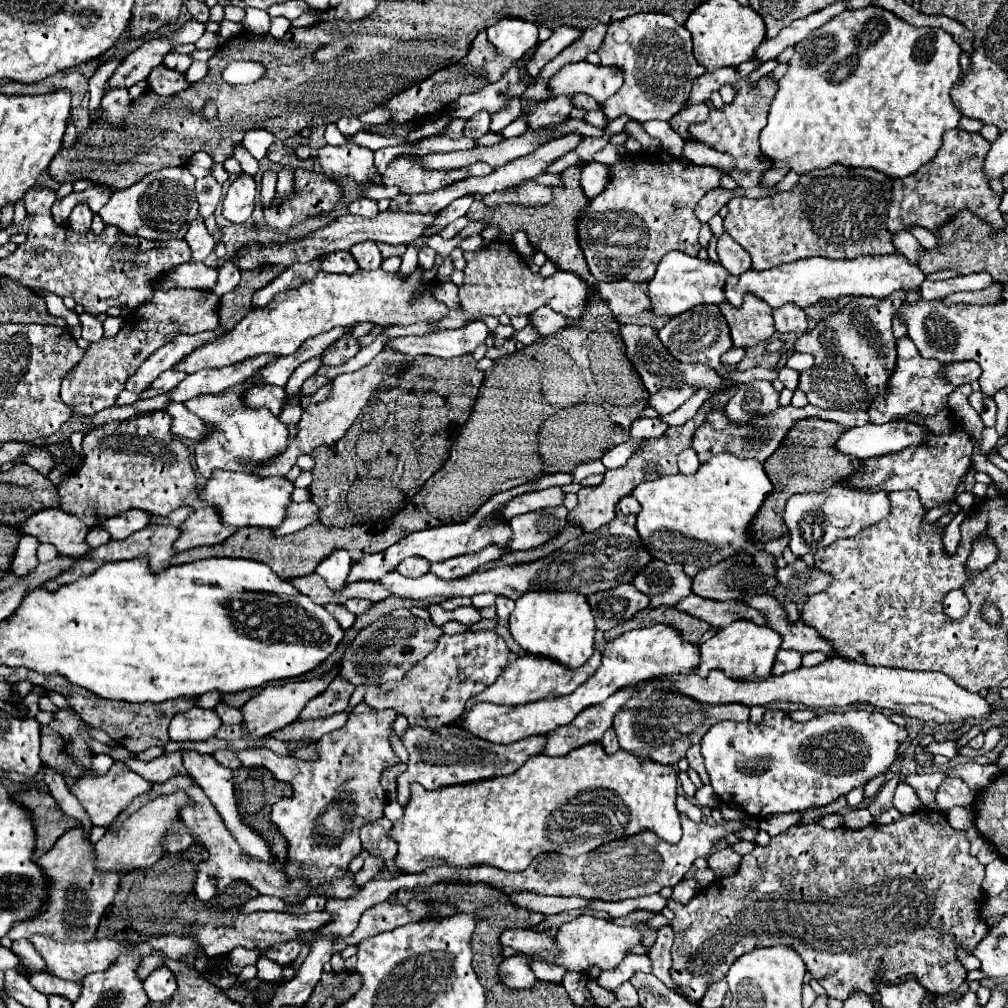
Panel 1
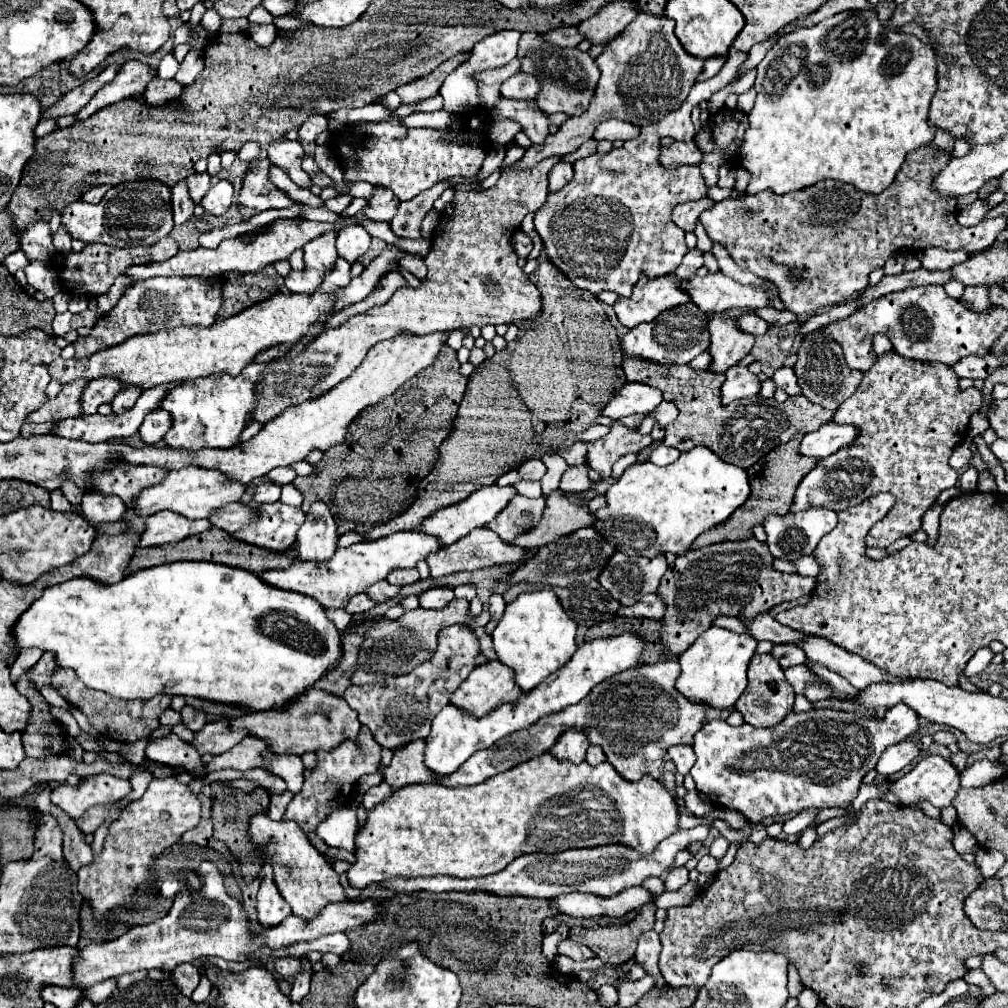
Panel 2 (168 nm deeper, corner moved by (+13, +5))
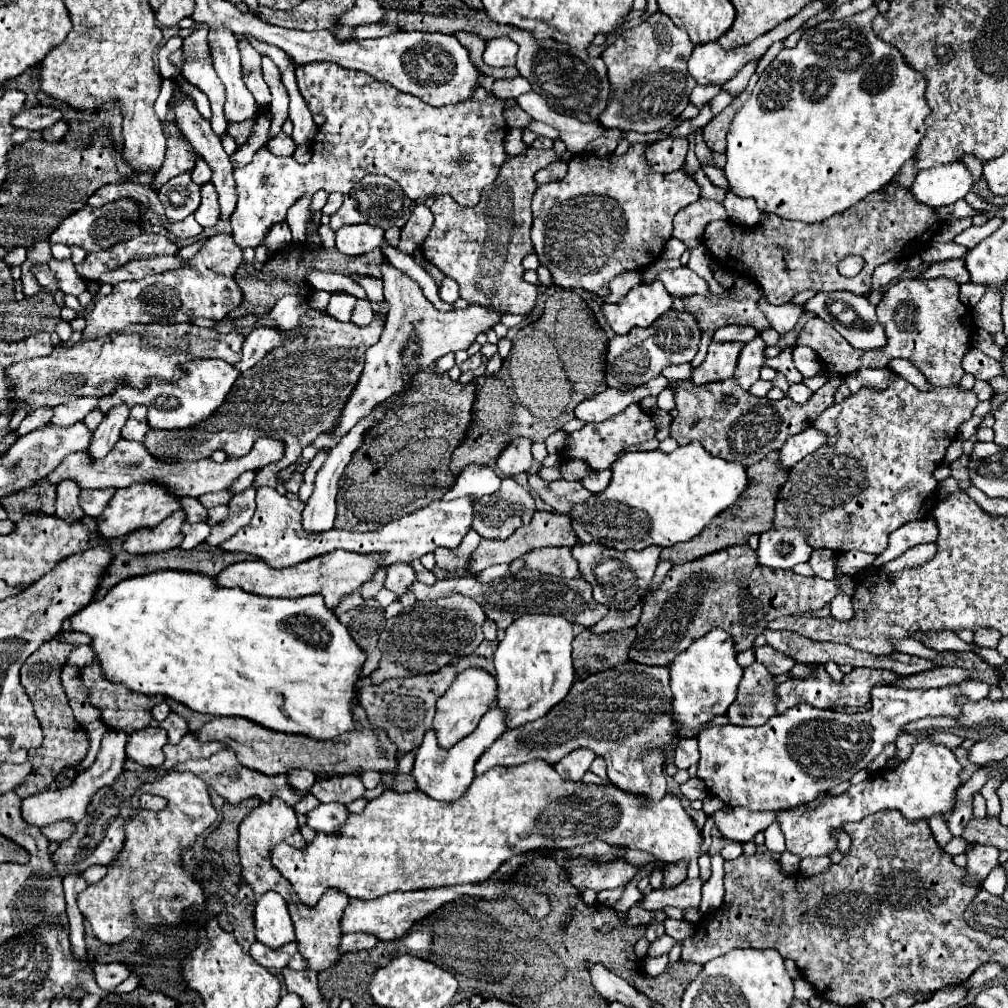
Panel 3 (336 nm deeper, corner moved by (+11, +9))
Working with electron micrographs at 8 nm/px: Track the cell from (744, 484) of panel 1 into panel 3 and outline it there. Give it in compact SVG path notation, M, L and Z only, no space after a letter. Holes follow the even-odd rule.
M689 443L675 449L675 453L655 451L633 451L625 453L613 465L613 477L605 491L589 497L585 503L571 509L573 531L583 543L599 543L613 549L635 549L641 551L649 545L671 547L679 541L689 541L709 525L713 517L737 503L737 497L747 485L745 467L729 463L721 457L713 457L701 443Z

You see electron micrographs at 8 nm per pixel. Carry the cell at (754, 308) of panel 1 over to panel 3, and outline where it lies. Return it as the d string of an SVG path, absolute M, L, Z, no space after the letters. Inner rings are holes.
M725 341L725 343L711 343L705 361L695 367L691 381L695 385L711 383L711 381L723 381L733 377L733 371L737 367L737 357L741 353L741 345L737 341Z

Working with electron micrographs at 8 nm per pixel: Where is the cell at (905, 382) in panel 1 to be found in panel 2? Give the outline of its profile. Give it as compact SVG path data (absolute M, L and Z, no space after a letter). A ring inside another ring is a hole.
M895 351L881 355L877 363L871 367L871 371L863 375L863 381L857 387L857 391L847 401L843 401L833 415L835 423L857 427L859 433L855 441L839 449L837 453L817 461L815 469L811 469L801 479L789 511L797 513L809 507L825 507L831 511L843 511L847 507L859 505L861 501L869 499L875 493L887 491L895 497L895 505L879 523L875 523L869 529L865 537L865 545L885 549L893 541L901 537L909 537L911 533L921 529L921 517L937 501L939 493L957 483L957 473L949 467L947 461L953 449L963 443L967 435L969 417L977 413L981 407L983 407L983 393L975 387L959 389L959 377L953 373L949 365L931 363L931 361L927 363L911 361L911 359L899 357Z

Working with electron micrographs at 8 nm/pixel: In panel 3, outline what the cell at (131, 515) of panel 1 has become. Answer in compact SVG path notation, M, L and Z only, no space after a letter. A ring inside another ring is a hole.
M113 487L107 489L83 488L79 495L79 505L81 505L85 515L99 517L105 511L105 507L109 505L109 501L111 501L115 491L116 489Z

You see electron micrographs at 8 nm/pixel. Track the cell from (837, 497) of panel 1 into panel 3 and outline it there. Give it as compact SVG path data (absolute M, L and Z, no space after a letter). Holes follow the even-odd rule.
M769 529L761 535L757 549L759 563L773 569L791 569L797 563L805 563L811 555L803 529Z

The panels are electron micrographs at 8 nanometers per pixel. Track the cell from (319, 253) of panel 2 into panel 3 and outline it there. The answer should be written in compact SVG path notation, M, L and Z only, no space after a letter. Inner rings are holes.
M369 175L363 181L359 181L347 195L345 201L341 205L341 209L337 213L331 215L331 223L329 227L333 231L337 231L343 225L355 225L355 223L367 223L367 225L377 225L381 229L389 229L393 225L403 227L411 215L409 211L411 199L405 197L405 193L401 193L401 187L397 183L393 183L389 177L381 177L381 175Z

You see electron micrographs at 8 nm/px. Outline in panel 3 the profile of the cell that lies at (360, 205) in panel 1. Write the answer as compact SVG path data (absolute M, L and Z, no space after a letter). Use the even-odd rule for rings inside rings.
M331 193L329 199L327 199L327 203L325 203L325 207L321 211L325 215L333 215L341 207L341 203L343 203L343 195L341 193Z

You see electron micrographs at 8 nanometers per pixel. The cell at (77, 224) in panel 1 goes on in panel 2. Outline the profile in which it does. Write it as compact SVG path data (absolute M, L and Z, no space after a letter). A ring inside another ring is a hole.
M60 225L57 233L52 235L53 245L58 253L66 254L71 251L72 237L65 231L65 228Z

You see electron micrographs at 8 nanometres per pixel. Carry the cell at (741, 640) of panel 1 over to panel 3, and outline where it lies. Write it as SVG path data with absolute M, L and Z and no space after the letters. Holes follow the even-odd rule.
M713 629L705 637L691 643L689 649L681 651L671 669L671 691L673 691L673 715L681 727L697 727L709 723L715 715L725 715L733 697L737 697L737 685L741 683L741 665L735 661L737 651L733 639L725 629Z

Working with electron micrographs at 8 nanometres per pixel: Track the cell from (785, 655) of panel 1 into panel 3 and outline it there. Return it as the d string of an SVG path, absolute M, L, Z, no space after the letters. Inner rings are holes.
M751 663L743 669L737 699L727 711L733 725L763 725L769 717L777 715L777 681L761 663Z

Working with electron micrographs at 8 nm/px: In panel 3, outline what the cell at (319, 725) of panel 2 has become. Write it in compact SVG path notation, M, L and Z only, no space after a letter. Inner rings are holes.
M363 707L353 713L355 721L355 731L347 735L347 741L343 737L331 739L331 741L317 741L313 737L305 735L291 735L291 733L281 733L281 731L271 731L265 729L263 725L253 725L253 721L245 721L243 717L215 717L213 721L205 723L199 731L197 737L201 741L223 741L233 749L241 761L241 765L247 765L249 769L267 773L267 775L277 775L277 773L287 773L289 769L309 769L313 773L327 771L327 773L337 773L337 775L349 775L353 769L361 771L393 771L395 773L395 761L397 761L397 747L389 743L385 737L383 729L371 729Z

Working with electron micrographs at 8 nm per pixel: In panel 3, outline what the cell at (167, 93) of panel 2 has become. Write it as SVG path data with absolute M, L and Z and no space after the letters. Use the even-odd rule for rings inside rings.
M181 95L181 97L173 97L169 101L169 107L175 115L175 123L179 125L179 129L183 131L183 135L193 143L193 147L201 153L201 157L205 159L205 163L213 169L213 185L217 187L217 193L219 193L219 205L221 205L221 215L223 217L229 217L233 213L233 207L235 207L235 201L237 201L237 195L235 195L235 179L233 179L233 167L231 167L231 161L229 161L229 155L223 151L223 145L221 145L221 139L213 133L211 129L211 121L205 119L199 111L197 111L197 105L195 101L189 97L189 95Z

